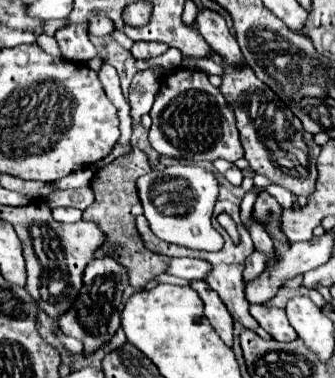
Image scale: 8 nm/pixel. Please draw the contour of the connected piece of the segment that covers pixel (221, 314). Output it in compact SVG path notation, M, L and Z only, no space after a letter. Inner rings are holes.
M190 281L190 287L198 291L200 299L204 301L204 313L208 317L208 321L212 323L212 327L216 329L216 333L222 337L222 341L230 347L232 345L232 317L226 311L226 305L222 303L222 299L218 299L218 293L214 289L210 289L208 283L204 281Z

